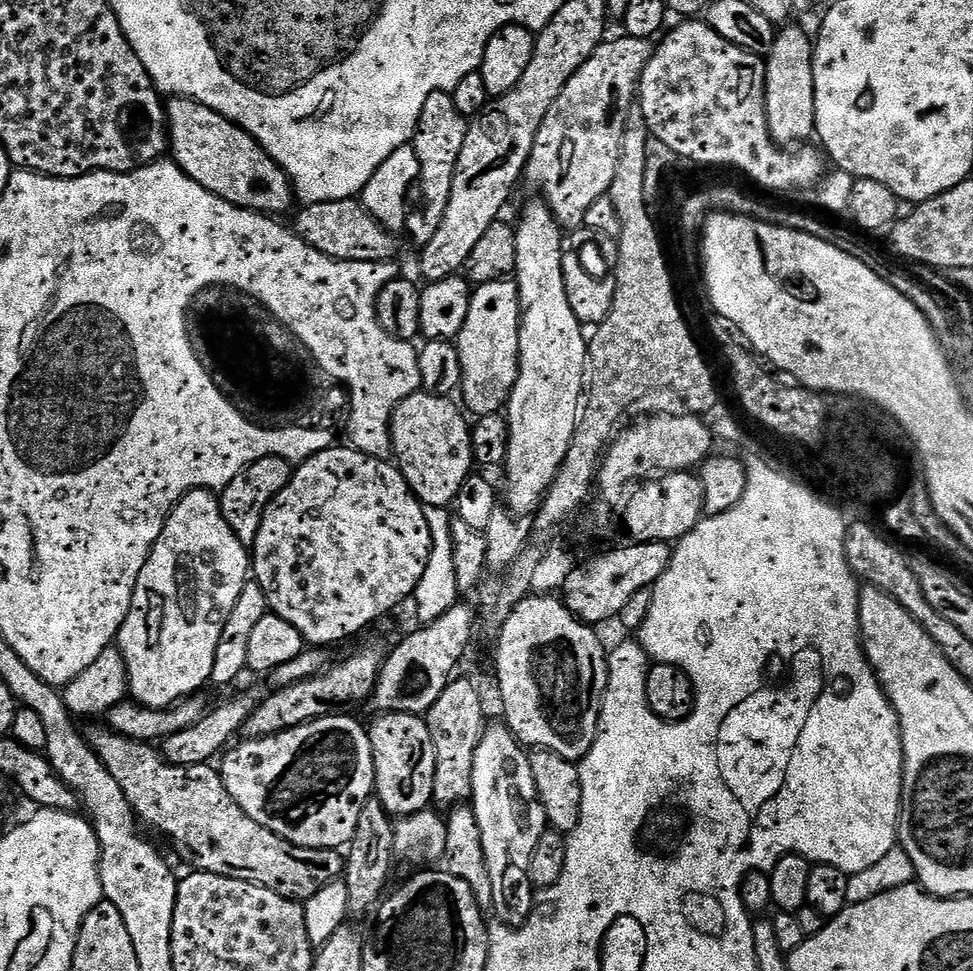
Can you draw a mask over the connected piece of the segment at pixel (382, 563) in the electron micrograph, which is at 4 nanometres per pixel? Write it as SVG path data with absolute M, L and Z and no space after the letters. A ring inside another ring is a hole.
M333 446L315 452L310 459L303 461L293 471L290 482L270 502L266 514L262 518L262 526L258 530L258 538L250 545L250 572L254 582L262 586L262 594L266 594L271 615L286 618L298 634L302 634L305 645L315 646L321 650L327 649L327 644L336 644L339 640L348 640L359 634L363 628L371 626L375 620L380 620L391 608L396 608L404 599L411 597L422 578L422 570L426 570L426 562L430 558L430 526L426 522L425 505L416 499L415 494L408 489L404 475L395 463L380 460L376 456L368 456L351 446Z

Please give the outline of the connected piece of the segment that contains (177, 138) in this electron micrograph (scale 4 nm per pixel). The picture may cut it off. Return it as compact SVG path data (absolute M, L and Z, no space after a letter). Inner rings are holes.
M184 96L167 101L166 115L171 159L185 174L194 178L198 186L251 212L280 214L276 212L293 211L292 181L250 133L210 106Z

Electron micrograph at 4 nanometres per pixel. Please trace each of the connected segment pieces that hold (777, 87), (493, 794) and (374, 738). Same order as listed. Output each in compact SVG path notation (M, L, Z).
M796 22L777 31L774 46L768 51L764 66L764 109L775 144L800 146L813 139L816 130L813 51L813 37L808 37Z
M503 722L489 723L478 742L478 748L474 750L470 807L478 818L478 830L482 830L486 870L490 870L490 883L494 886L492 912L499 923L507 924L510 928L521 928L532 914L534 889L528 877L530 858L534 855L534 846L538 846L538 838L542 838L542 834L549 827L544 807L538 798L538 790L534 786L534 774L530 774L528 757L529 753L521 747L516 735Z
M386 712L375 718L368 728L376 771L375 799L393 818L425 811L433 803L436 769L434 738L430 738L427 719L414 712Z

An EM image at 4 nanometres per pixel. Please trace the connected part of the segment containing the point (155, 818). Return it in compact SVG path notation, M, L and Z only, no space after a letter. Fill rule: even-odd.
M107 726L101 728L87 729L86 743L89 748L96 751L97 758L102 762L102 766L106 766L106 770L110 770L110 774L114 778L114 782L118 782L118 786L122 786L122 794L126 794L126 798L130 802L132 811L141 825L149 824L152 828L157 828L166 839L172 840L174 847L180 851L180 856L186 863L192 864L193 869L209 872L210 874L218 874L226 878L238 878L242 882L250 882L262 886L266 890L274 890L274 894L282 894L291 900L305 901L309 900L314 894L318 894L318 890L322 890L322 886L326 886L331 880L339 880L344 875L345 857L341 855L335 848L300 848L297 844L291 844L286 838L282 838L278 834L274 834L274 830L266 830L266 826L258 826L258 822L254 822L254 818L250 818L246 814L246 810L242 810L242 806L238 806L238 802L234 802L234 798L230 798L230 794L226 790L224 780L220 776L219 771L211 763L195 764L194 766L178 766L172 764L169 760L164 759L159 751L156 752L151 743L143 740L135 740L134 738L126 738L118 735Z

